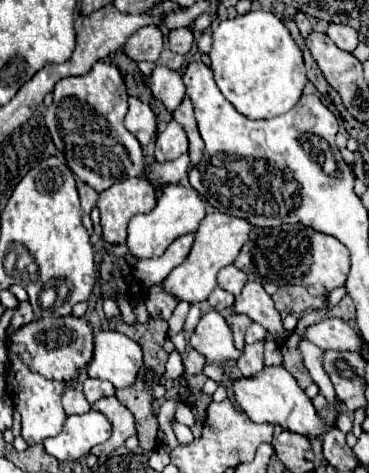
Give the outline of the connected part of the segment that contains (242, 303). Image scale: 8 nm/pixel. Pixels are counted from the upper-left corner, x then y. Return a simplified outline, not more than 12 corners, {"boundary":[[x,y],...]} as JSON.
{"boundary":[[247,283],[235,297],[235,313],[261,323],[277,341],[283,329],[281,315],[261,283]]}

